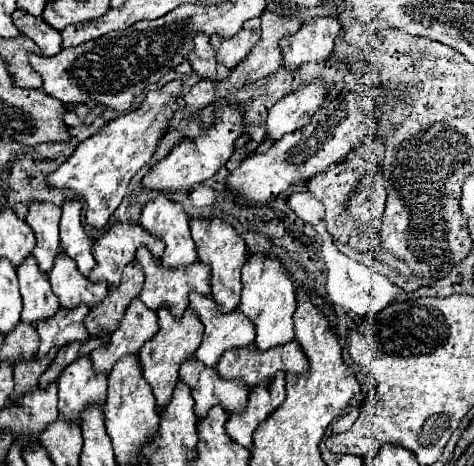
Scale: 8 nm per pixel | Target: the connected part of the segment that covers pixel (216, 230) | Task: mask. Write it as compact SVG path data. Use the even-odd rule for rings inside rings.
M190 217L190 229L192 229L192 239L196 243L198 259L212 267L212 297L222 307L222 311L236 309L240 301L240 291L242 291L240 267L248 257L244 239L234 231L232 225L212 217Z

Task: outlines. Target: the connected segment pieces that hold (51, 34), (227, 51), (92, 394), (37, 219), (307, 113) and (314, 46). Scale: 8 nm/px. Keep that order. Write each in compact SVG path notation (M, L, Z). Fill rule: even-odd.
M16 9L12 19L14 19L14 25L20 29L20 33L28 35L44 51L44 55L52 57L52 55L60 53L60 49L62 49L60 33L56 29L48 27L48 23L42 17L32 17L32 15Z
M260 19L246 21L240 33L236 33L230 39L220 39L218 35L214 35L212 45L218 51L218 63L226 65L228 69L236 67L248 55L248 51L252 51L258 37L260 37Z
M80 357L76 363L64 367L58 379L58 411L66 419L80 419L84 407L90 403L104 405L106 377L96 373L90 357Z
M34 201L28 205L26 223L34 229L36 235L36 247L32 255L38 261L40 271L48 273L54 265L54 259L60 251L58 243L58 223L60 223L62 209L48 201Z
M314 79L308 85L288 93L280 99L270 111L266 121L266 137L276 141L286 133L298 131L310 123L312 115L320 109L322 101L326 99L326 87L322 79Z
M336 15L316 17L304 23L294 35L286 35L280 41L284 67L296 69L302 63L328 59L332 55L338 31L340 31L340 21Z

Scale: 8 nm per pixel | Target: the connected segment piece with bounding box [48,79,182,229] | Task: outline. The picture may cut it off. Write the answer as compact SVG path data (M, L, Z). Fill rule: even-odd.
M180 79L166 83L158 91L150 91L138 109L128 111L128 113L108 121L102 127L102 131L98 131L96 135L78 143L78 147L74 149L70 159L60 169L56 169L52 175L48 175L50 185L66 187L84 201L88 225L102 229L108 223L110 215L118 209L118 205L122 203L122 199L126 195L126 187L128 187L130 179L154 155L158 141L162 139L164 129L178 107L176 99L180 93L182 93Z

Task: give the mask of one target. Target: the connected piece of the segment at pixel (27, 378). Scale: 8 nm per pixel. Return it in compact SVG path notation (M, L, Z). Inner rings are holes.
M52 347L52 351L48 351L46 357L38 359L18 359L16 367L14 367L14 391L10 401L16 401L20 395L24 395L26 391L34 389L38 385L38 377L48 369L48 365L52 363L54 355L56 355L56 347Z

